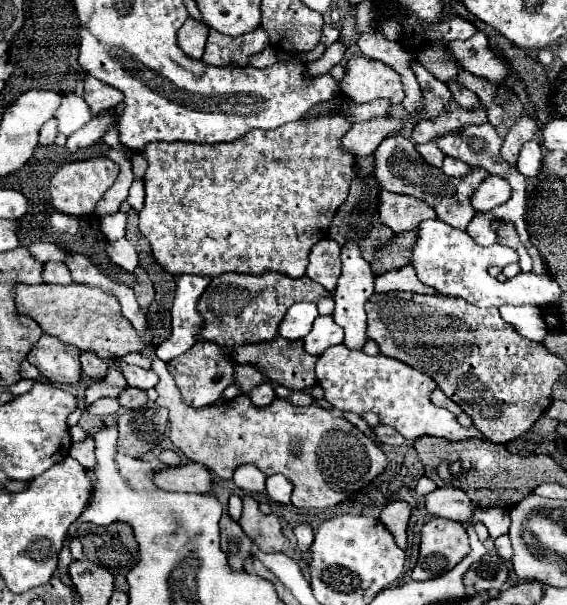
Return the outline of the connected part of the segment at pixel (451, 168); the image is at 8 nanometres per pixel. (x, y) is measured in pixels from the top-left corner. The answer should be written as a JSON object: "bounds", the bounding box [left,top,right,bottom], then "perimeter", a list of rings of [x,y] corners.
{"bounds":[441,157,471,177],"perimeter":[[[445,157],[441,169],[443,169],[443,173],[449,175],[449,177],[463,177],[463,175],[467,175],[467,171],[469,171],[471,167],[467,167],[467,163],[463,163],[463,161],[459,161],[459,159]]]}

